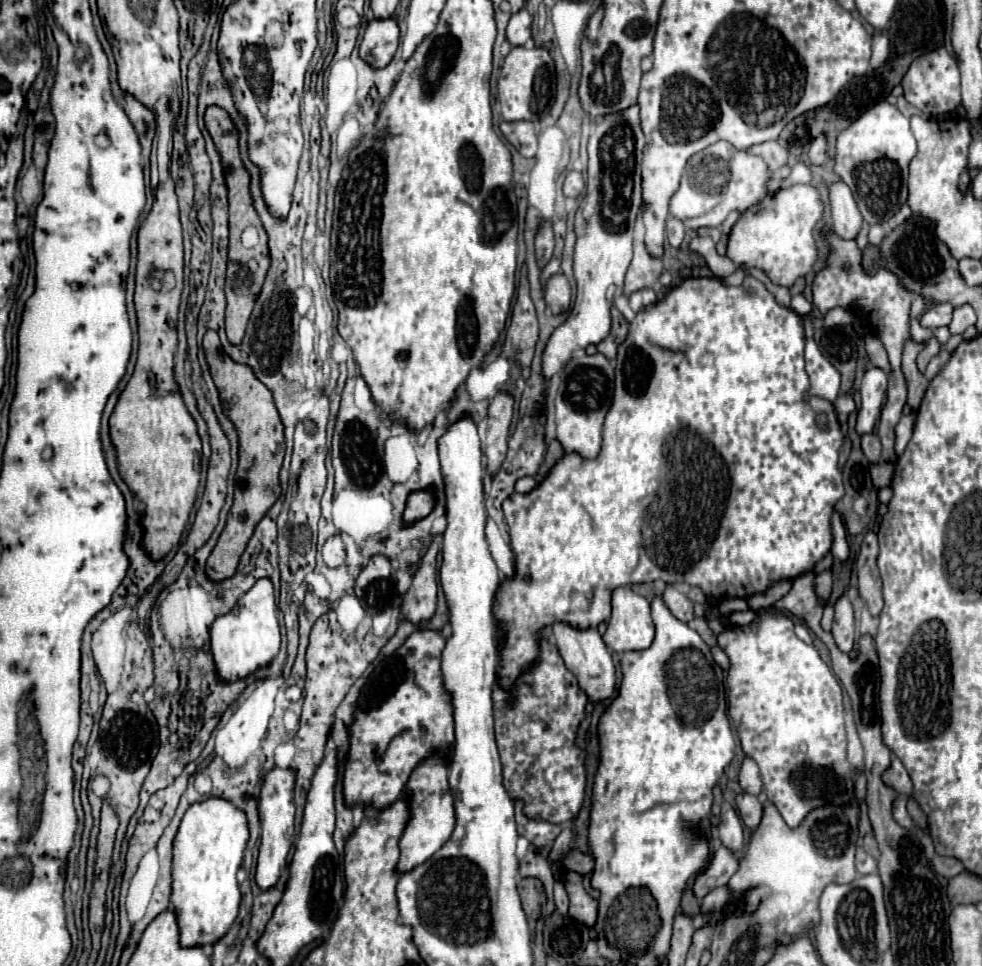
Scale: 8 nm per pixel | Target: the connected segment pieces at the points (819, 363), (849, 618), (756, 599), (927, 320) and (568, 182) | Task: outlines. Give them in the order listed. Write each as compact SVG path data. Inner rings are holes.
M809 338L805 344L805 372L811 380L811 394L831 402L837 398L841 376L833 368L833 364L819 352L813 338Z
M841 596L835 602L835 618L831 634L839 646L841 652L849 652L853 648L853 636L855 636L855 620L853 620L853 608L847 596Z
M781 580L781 582L775 582L771 584L765 592L759 592L759 594L753 594L747 598L747 604L751 610L759 612L759 610L765 610L765 608L771 608L777 600L781 600L787 592L791 590L791 580Z
M937 304L937 306L929 308L929 310L925 310L923 316L919 318L919 322L921 322L923 328L935 330L935 328L941 328L941 326L949 326L951 314L953 314L951 304Z
M569 172L565 178L565 184L563 184L563 194L569 198L579 198L583 188L585 188L583 176L579 172Z

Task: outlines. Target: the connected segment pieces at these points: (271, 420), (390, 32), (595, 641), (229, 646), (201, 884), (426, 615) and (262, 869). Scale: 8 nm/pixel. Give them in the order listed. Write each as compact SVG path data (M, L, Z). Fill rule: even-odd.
M215 330L205 332L203 350L211 370L211 378L219 390L223 410L231 418L239 436L239 468L237 468L237 482L235 482L235 502L227 518L227 524L219 536L219 542L207 560L207 578L211 582L221 582L235 574L239 558L245 552L245 546L253 536L255 526L267 514L267 510L277 498L275 492L279 490L279 470L285 454L285 440L283 440L283 424L273 404L273 396L263 384L259 384L259 380L255 380L251 368L235 364L229 356L223 354ZM269 488L275 492L269 494L267 492Z
M395 18L389 20L373 20L369 22L361 46L359 56L371 66L371 68L385 68L391 58L395 56L399 46L399 26Z
M555 624L553 626L553 636L557 640L557 648L561 658L565 660L565 666L573 676L579 680L579 688L587 694L587 698L597 704L601 700L607 700L615 692L615 666L611 660L611 654L599 636L597 628L587 628L587 630L575 630L569 624Z
M263 578L257 580L255 586L237 600L235 608L227 612L227 616L219 616L211 626L211 650L219 680L223 684L231 684L247 678L259 668L269 666L279 652L279 638L273 584L271 580Z
M209 798L193 804L173 840L173 884L169 908L177 916L179 944L185 948L215 944L223 938L237 918L241 892L237 870L249 840L247 818L229 800Z
M441 534L435 536L431 542L431 548L427 548L419 572L413 576L411 588L407 590L403 604L401 604L401 616L411 622L419 624L421 620L429 620L435 614L437 608L437 566L435 558L441 550Z
M273 766L263 778L263 786L259 792L259 806L257 806L259 822L261 822L261 846L259 846L259 862L257 862L257 872L255 872L255 880L259 888L263 890L277 884L281 876L281 868L285 866L287 854L293 844L293 836L295 836L293 790L295 790L295 770L293 768Z

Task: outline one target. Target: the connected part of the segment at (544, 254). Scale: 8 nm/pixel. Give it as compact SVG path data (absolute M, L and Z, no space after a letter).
M543 222L541 230L539 230L537 236L535 236L535 254L537 254L537 266L539 266L539 270L551 260L553 248L555 248L553 228L551 228L551 224Z

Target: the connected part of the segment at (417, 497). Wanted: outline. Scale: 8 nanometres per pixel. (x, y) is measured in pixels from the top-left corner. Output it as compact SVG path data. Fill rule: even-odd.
M431 488L411 492L403 510L403 522L405 524L415 524L421 518L425 518L435 506L435 494Z

